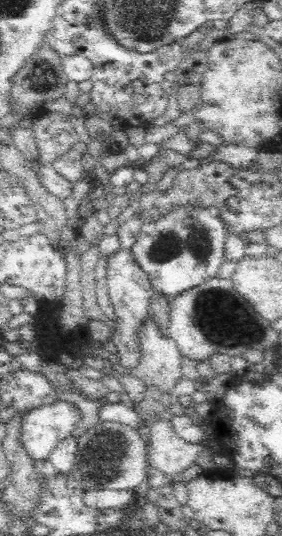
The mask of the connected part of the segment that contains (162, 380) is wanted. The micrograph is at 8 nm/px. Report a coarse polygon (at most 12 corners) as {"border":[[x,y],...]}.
{"border":[[149,317],[136,330],[132,376],[170,393],[182,354]]}

